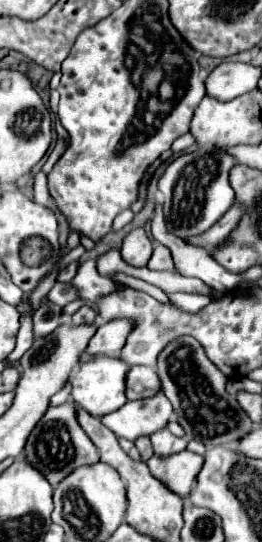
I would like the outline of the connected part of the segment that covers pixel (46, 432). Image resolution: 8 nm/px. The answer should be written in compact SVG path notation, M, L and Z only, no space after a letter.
M64 402L60 406L50 406L44 418L40 418L36 428L28 436L26 446L24 446L28 462L32 462L32 466L42 470L42 474L48 478L52 486L56 486L56 482L60 482L60 478L64 478L68 470L100 460L96 446L92 444L92 440L86 436L86 432L80 428L76 420L76 408L78 408L76 402Z

